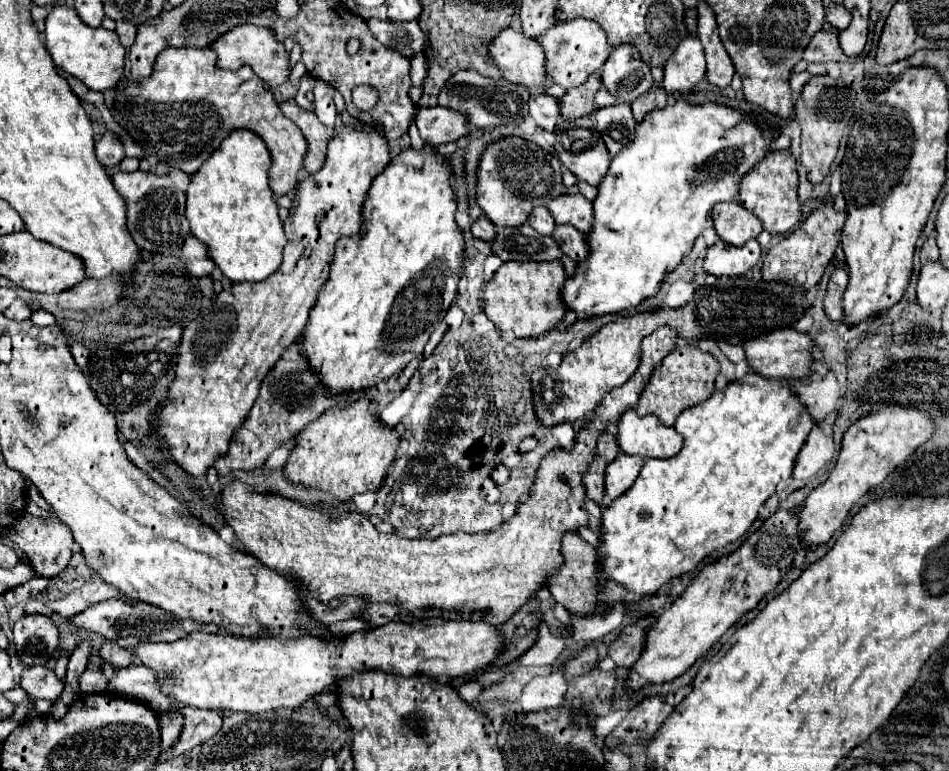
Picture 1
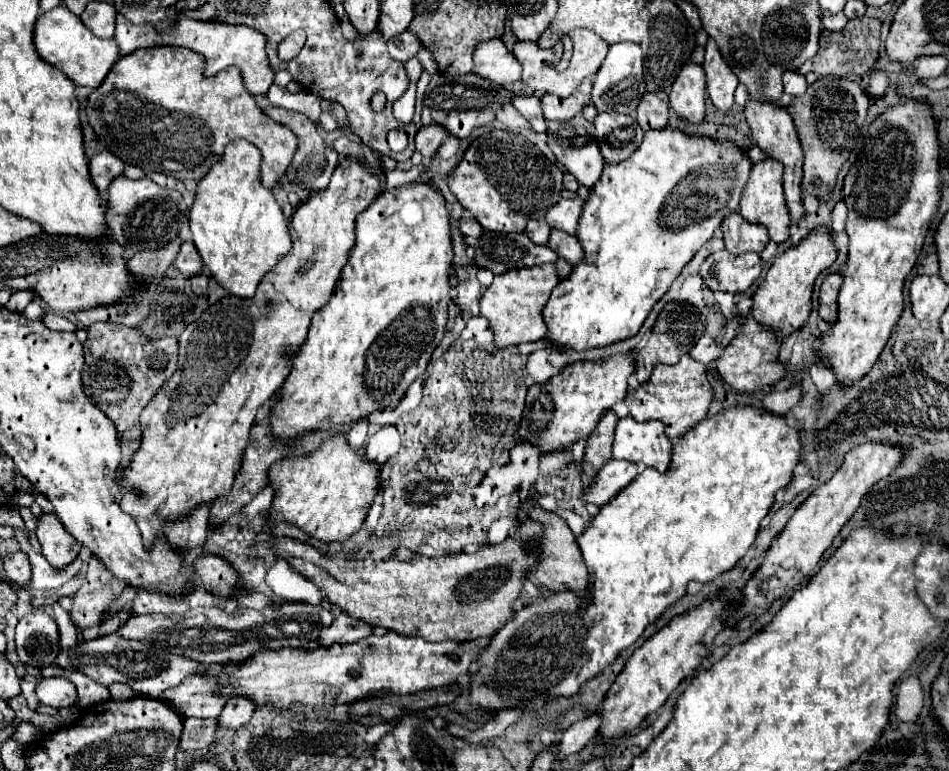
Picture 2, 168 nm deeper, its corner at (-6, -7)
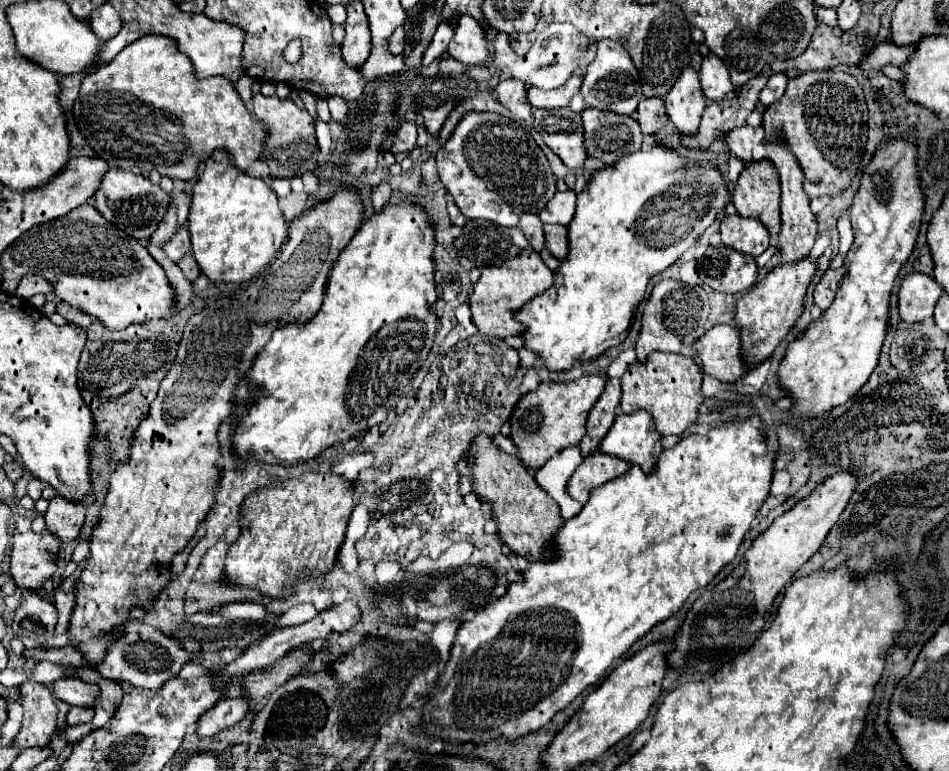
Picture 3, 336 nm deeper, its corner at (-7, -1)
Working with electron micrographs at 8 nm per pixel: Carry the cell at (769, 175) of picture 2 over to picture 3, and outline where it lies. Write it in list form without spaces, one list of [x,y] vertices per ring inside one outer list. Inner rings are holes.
[[[760,159],[744,167],[738,177],[738,183],[732,189],[732,203],[742,217],[760,219],[772,235],[780,233],[780,179],[772,161]]]

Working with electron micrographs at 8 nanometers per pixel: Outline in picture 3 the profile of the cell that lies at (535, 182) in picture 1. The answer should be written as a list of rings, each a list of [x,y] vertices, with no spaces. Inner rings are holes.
[[[466,113],[452,137],[438,149],[436,165],[440,181],[468,219],[488,219],[496,225],[516,227],[522,213],[540,213],[556,193],[556,177],[538,143],[522,123],[496,113]]]

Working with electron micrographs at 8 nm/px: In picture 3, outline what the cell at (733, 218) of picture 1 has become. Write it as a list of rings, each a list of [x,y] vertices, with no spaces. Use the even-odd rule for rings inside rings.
[[[738,213],[726,215],[720,223],[722,243],[726,247],[732,247],[744,255],[758,257],[768,249],[770,233],[764,229],[764,225],[756,219],[740,217]]]

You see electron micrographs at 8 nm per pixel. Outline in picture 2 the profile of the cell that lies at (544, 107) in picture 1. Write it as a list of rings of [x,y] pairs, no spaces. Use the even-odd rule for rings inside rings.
[[[513,95],[511,103],[529,121],[529,125],[533,127],[535,133],[541,135],[541,133],[547,131],[547,123],[545,123],[543,111],[539,107],[539,97],[533,97],[533,95]]]

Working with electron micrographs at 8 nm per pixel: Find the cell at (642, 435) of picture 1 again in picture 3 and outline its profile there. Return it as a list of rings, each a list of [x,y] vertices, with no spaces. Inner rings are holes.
[[[648,411],[618,415],[612,429],[602,439],[600,449],[608,455],[640,465],[644,473],[654,469],[660,453],[664,451],[662,437],[656,433],[652,415]]]

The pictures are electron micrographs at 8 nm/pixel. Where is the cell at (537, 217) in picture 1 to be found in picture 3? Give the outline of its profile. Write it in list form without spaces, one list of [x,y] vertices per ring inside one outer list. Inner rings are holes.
[[[524,213],[520,217],[518,227],[524,231],[524,235],[530,241],[532,249],[540,253],[544,249],[544,241],[546,241],[544,239],[544,223],[540,221],[540,217],[538,215],[532,215],[532,213]]]

